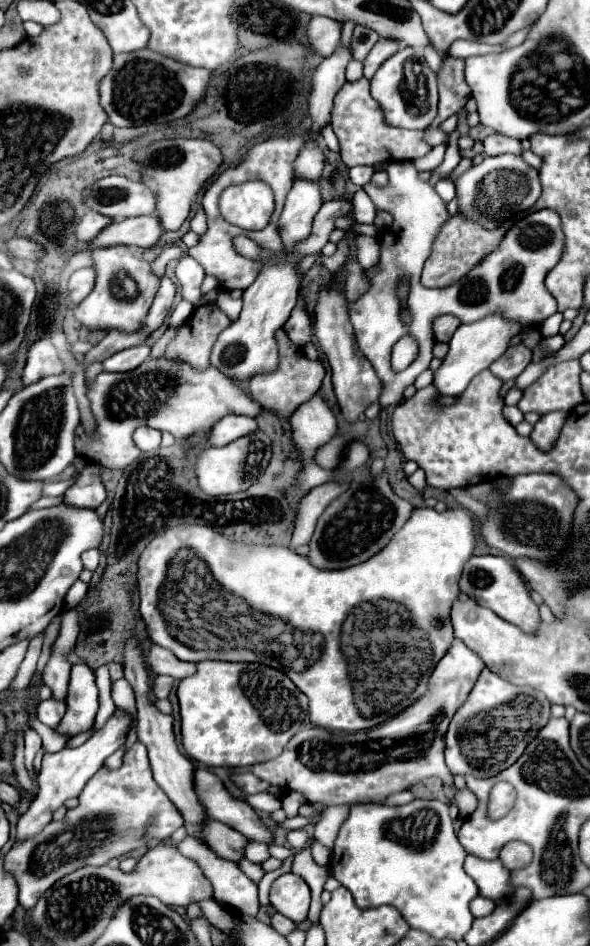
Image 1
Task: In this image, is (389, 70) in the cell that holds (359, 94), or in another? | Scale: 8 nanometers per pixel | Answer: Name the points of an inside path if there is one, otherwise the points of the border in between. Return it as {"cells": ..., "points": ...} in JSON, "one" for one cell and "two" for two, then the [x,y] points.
{"cells":"two","points":[[370,79],[371,96],[381,105],[387,124],[397,128],[427,130]]}

